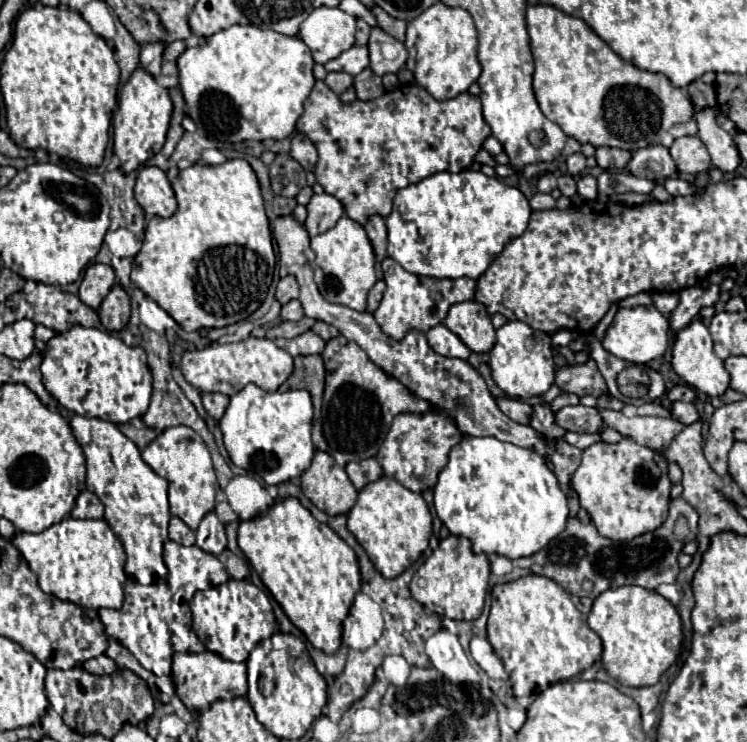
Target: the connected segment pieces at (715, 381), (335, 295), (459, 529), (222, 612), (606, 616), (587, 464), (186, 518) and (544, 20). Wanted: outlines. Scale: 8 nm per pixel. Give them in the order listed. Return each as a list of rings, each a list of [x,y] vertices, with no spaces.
[[[694,319],[684,331],[678,333],[674,341],[674,349],[672,349],[672,367],[688,385],[696,387],[708,397],[722,397],[726,389],[730,387],[730,375],[724,367],[724,361],[718,359],[718,355],[714,353],[710,331],[708,327],[704,327],[700,319]]]
[[[344,215],[332,229],[312,237],[310,245],[316,253],[314,281],[320,295],[330,303],[340,303],[356,311],[366,311],[366,295],[376,283],[376,259],[364,227]]]
[[[464,435],[462,441],[452,447],[450,459],[438,475],[438,483],[434,487],[434,507],[452,535],[472,541],[474,553],[498,553],[508,559],[528,557],[544,549],[556,535],[564,531],[570,515],[568,499],[560,489],[556,475],[550,471],[548,461],[540,453],[514,443],[498,441],[496,437],[468,435]]]
[[[230,579],[208,591],[196,591],[190,603],[190,609],[194,617],[192,629],[206,645],[206,649],[236,663],[246,661],[250,651],[262,639],[270,637],[276,627],[276,619],[274,619],[268,595],[248,579],[242,579],[242,581]]]
[[[636,585],[608,589],[594,599],[588,625],[600,635],[606,673],[626,687],[656,685],[660,675],[676,661],[682,643],[682,619],[678,609],[656,591]]]
[[[622,437],[622,441],[612,445],[600,441],[584,449],[582,463],[572,477],[572,485],[580,497],[580,505],[590,513],[590,519],[596,525],[598,533],[612,541],[630,541],[642,533],[654,531],[668,517],[670,489],[672,489],[668,477],[668,463],[658,451],[638,445],[632,437]]]
[[[184,425],[170,427],[142,451],[142,459],[170,483],[170,513],[180,517],[192,531],[196,531],[202,517],[214,509],[216,495],[216,475],[212,459],[200,435],[196,435],[190,427]]]
[[[528,3],[526,27],[530,35],[530,51],[534,55],[534,93],[542,113],[558,123],[562,131],[580,143],[592,143],[596,147],[620,147],[636,151],[648,145],[670,147],[676,137],[696,135],[694,105],[690,95],[682,87],[674,87],[662,73],[650,73],[620,59],[590,27],[578,17],[572,17],[552,5]]]

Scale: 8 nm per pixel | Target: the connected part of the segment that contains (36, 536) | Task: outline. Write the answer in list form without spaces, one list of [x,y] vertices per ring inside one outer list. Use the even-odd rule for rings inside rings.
[[[62,519],[60,523],[48,527],[42,533],[18,533],[14,539],[16,549],[24,555],[28,561],[30,569],[36,573],[40,589],[44,593],[50,593],[62,601],[72,601],[80,607],[90,607],[90,609],[120,609],[124,601],[124,583],[126,583],[126,573],[124,573],[124,547],[120,539],[116,539],[114,531],[108,527],[104,519],[92,521],[92,519]]]

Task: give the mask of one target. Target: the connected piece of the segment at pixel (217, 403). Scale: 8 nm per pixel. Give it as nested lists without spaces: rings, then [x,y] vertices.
[[[202,393],[202,401],[208,415],[212,415],[214,419],[220,419],[226,413],[226,407],[230,403],[230,399],[222,393]]]

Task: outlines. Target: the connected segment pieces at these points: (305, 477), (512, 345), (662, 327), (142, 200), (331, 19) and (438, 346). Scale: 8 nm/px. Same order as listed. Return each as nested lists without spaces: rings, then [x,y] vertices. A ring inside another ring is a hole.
[[[316,451],[312,465],[302,473],[300,485],[304,495],[328,515],[346,515],[358,497],[344,467],[324,451]]]
[[[508,321],[496,331],[496,343],[490,351],[490,371],[496,385],[510,397],[528,399],[534,395],[544,395],[554,383],[556,365],[552,357],[550,335],[534,331],[522,321]]]
[[[654,305],[618,309],[610,329],[606,331],[602,345],[606,351],[610,351],[612,355],[616,355],[628,363],[646,365],[652,359],[660,359],[664,355],[664,351],[668,349],[668,329],[670,329],[668,319]]]
[[[142,167],[136,179],[134,197],[148,217],[172,217],[178,209],[166,173],[158,167]]]
[[[318,7],[300,25],[298,37],[310,47],[316,63],[324,65],[354,45],[356,19],[338,7]]]
[[[444,323],[432,327],[428,333],[426,333],[426,339],[430,343],[430,347],[444,355],[444,357],[456,357],[456,359],[468,359],[468,355],[472,353],[456,333],[452,333]]]

